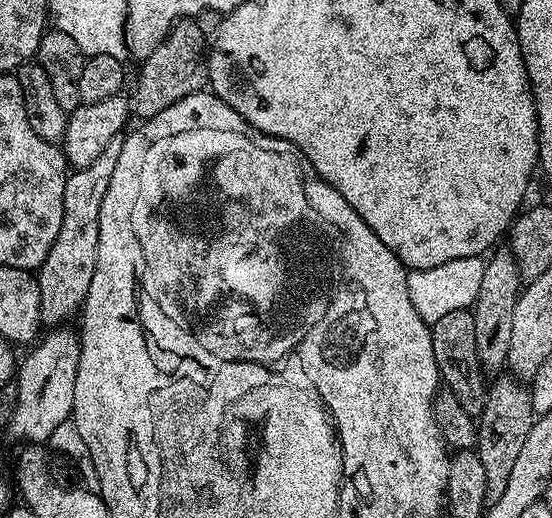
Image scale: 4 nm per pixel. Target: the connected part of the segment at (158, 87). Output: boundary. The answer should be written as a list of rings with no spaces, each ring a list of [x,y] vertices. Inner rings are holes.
[[[186,18],[180,20],[178,24],[174,24],[170,32],[156,46],[144,60],[141,61],[139,72],[139,85],[135,88],[135,100],[133,96],[133,112],[139,115],[140,121],[153,118],[157,114],[161,114],[161,110],[169,110],[169,106],[173,106],[177,102],[181,102],[181,98],[185,98],[194,92],[204,91],[208,87],[207,78],[207,52],[205,51],[205,33],[201,30],[198,19]]]

